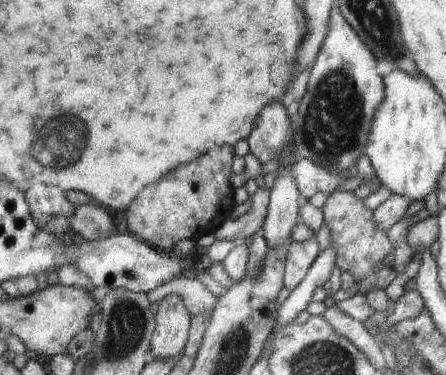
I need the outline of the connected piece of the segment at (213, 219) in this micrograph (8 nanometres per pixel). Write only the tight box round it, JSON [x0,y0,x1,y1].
[126,146,233,252]

